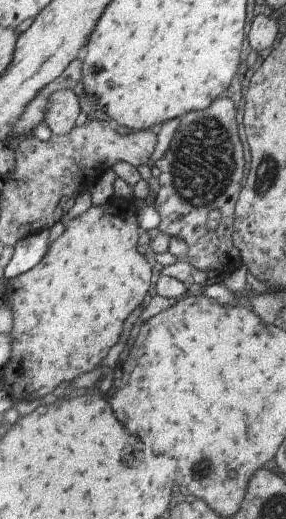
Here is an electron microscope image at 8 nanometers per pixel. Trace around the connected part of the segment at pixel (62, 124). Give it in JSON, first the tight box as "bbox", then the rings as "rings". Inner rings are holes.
{"bbox":[44,90,81,134],"rings":[[[73,90],[53,92],[45,106],[44,120],[53,134],[69,134],[77,124],[81,102]]]}

